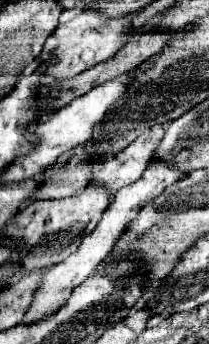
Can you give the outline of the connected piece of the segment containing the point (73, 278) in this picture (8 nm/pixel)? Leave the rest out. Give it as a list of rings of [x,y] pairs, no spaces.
[[[157,166],[157,170],[145,170],[145,172],[143,172],[143,178],[137,180],[133,186],[127,186],[125,190],[119,190],[119,192],[113,196],[113,200],[111,200],[111,204],[107,206],[107,210],[103,212],[103,216],[101,216],[101,220],[97,222],[95,230],[93,230],[89,236],[83,238],[81,246],[79,246],[69,258],[65,258],[61,264],[51,266],[51,268],[45,272],[43,280],[39,282],[35,294],[33,294],[33,302],[29,304],[29,308],[27,308],[27,312],[25,312],[23,320],[21,320],[21,324],[31,326],[31,324],[43,320],[45,316],[55,314],[59,308],[63,308],[63,306],[67,304],[67,300],[69,300],[73,288],[77,288],[89,274],[93,274],[93,270],[97,270],[97,266],[105,260],[105,256],[111,254],[111,248],[115,246],[119,234],[121,234],[121,232],[129,226],[129,222],[133,220],[133,214],[137,214],[137,210],[139,210],[145,202],[151,202],[153,198],[157,198],[157,194],[159,194],[161,190],[165,190],[165,186],[171,186],[171,184],[177,182],[177,180],[179,180],[179,178],[177,178],[177,172],[173,170],[173,166],[169,166],[169,170],[165,170],[165,166]]]

